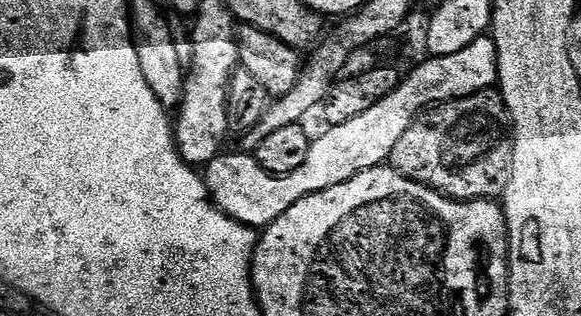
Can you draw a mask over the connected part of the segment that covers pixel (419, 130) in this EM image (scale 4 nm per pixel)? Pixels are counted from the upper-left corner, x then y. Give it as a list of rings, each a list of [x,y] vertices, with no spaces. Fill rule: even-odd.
[[[488,90],[486,92],[474,92],[465,98],[457,98],[456,100],[446,100],[443,104],[436,104],[422,112],[411,121],[411,125],[405,130],[405,134],[401,134],[401,138],[397,138],[397,142],[393,146],[389,157],[390,167],[399,172],[405,178],[409,178],[413,182],[423,184],[427,188],[432,188],[434,192],[440,192],[441,195],[447,196],[451,200],[486,200],[494,197],[497,192],[497,184],[495,188],[495,179],[499,176],[499,163],[504,163],[505,156],[499,153],[499,147],[504,147],[505,144],[505,109],[503,107],[502,99],[495,90]]]

